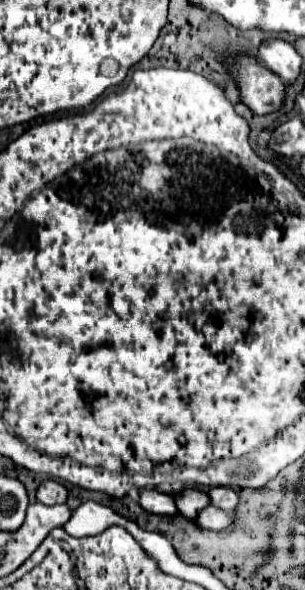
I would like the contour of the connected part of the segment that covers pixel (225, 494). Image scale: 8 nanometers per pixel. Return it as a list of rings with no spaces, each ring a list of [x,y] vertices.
[[[224,486],[210,488],[210,490],[208,490],[208,498],[210,498],[210,504],[212,504],[212,506],[222,508],[224,512],[232,510],[232,508],[238,504],[238,494],[236,494],[232,488],[224,488]]]

